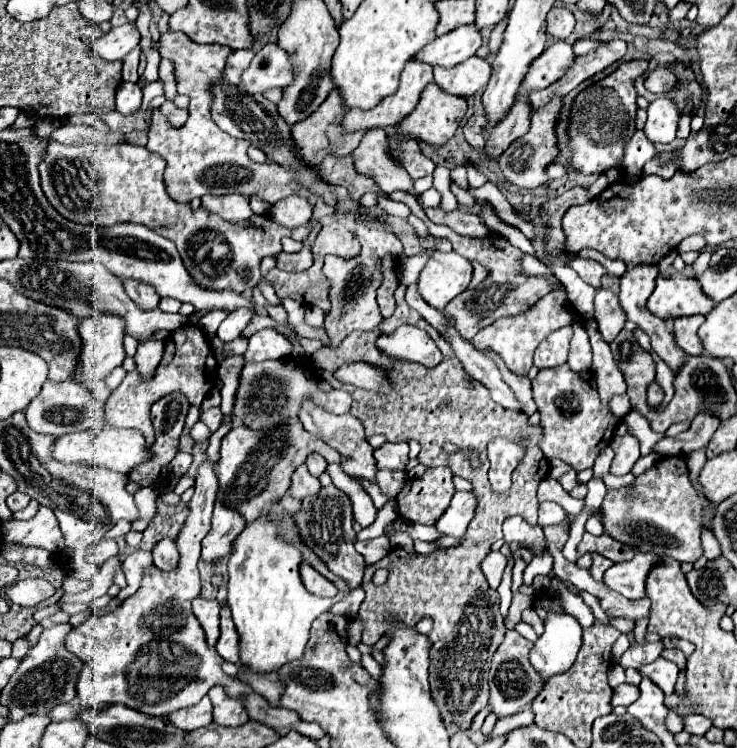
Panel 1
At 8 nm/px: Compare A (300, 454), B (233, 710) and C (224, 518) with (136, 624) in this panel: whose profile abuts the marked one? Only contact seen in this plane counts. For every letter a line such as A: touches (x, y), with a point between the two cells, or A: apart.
A: touches (218, 481)
B: touches (231, 697)
C: touches (208, 528)

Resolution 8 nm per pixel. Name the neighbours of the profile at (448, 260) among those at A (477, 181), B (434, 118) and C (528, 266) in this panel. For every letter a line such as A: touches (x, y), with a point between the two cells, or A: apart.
A: apart
B: apart
C: apart

